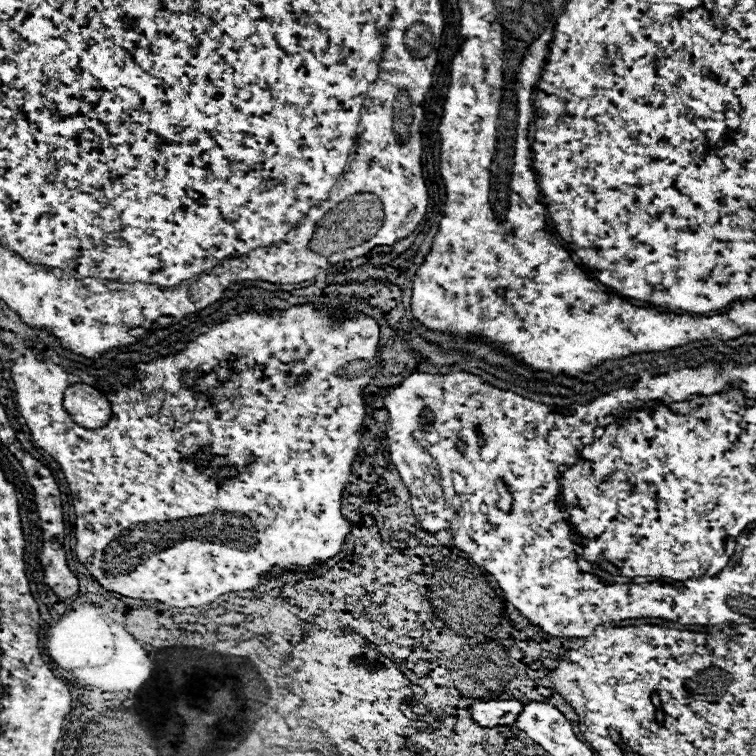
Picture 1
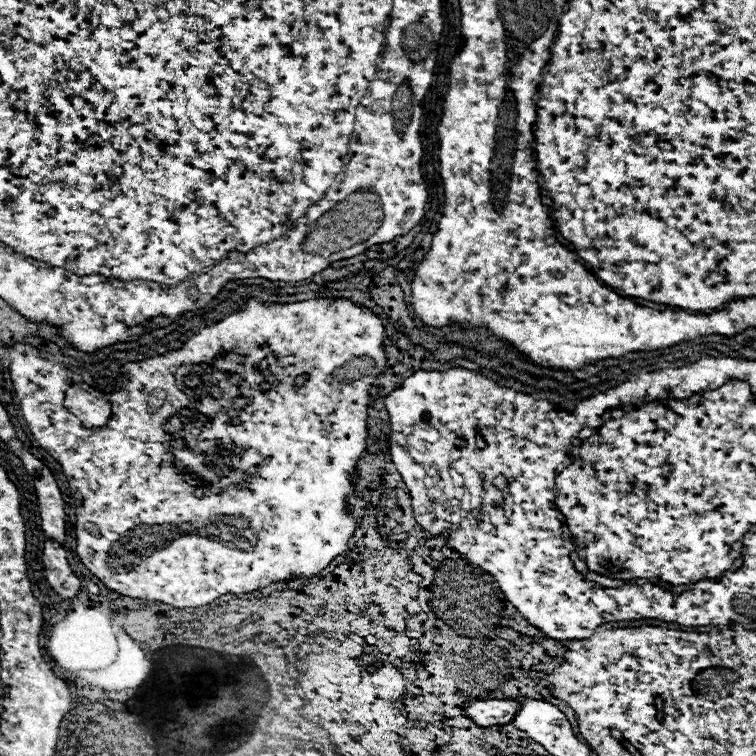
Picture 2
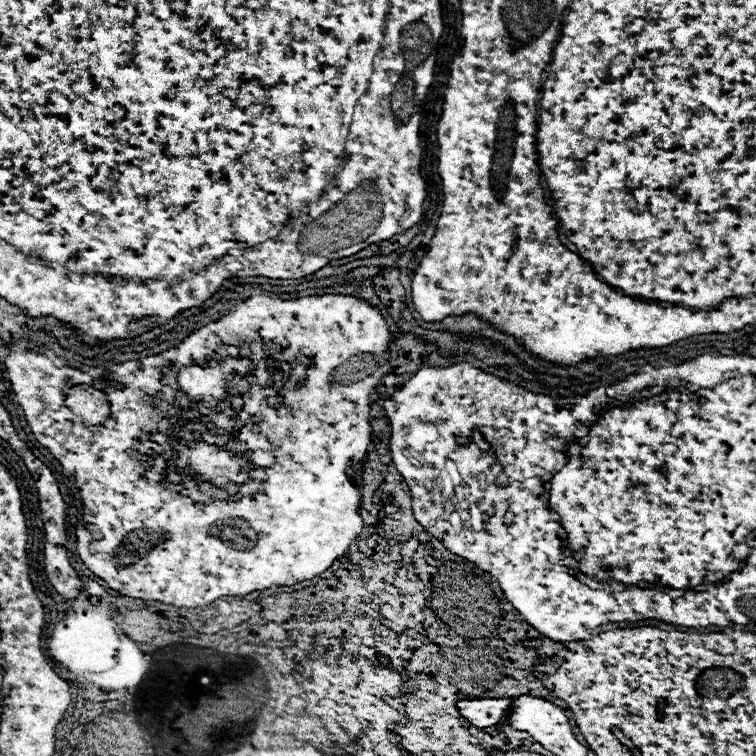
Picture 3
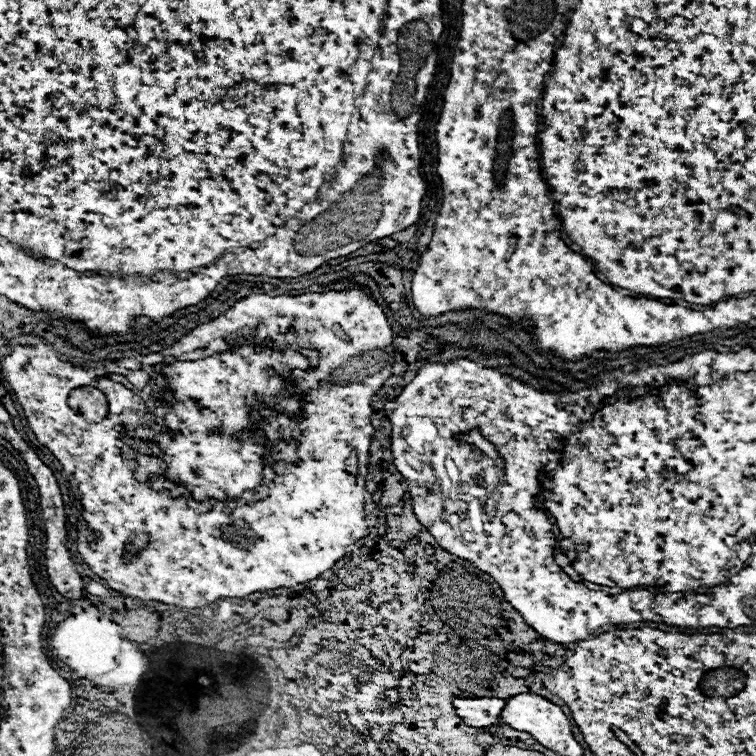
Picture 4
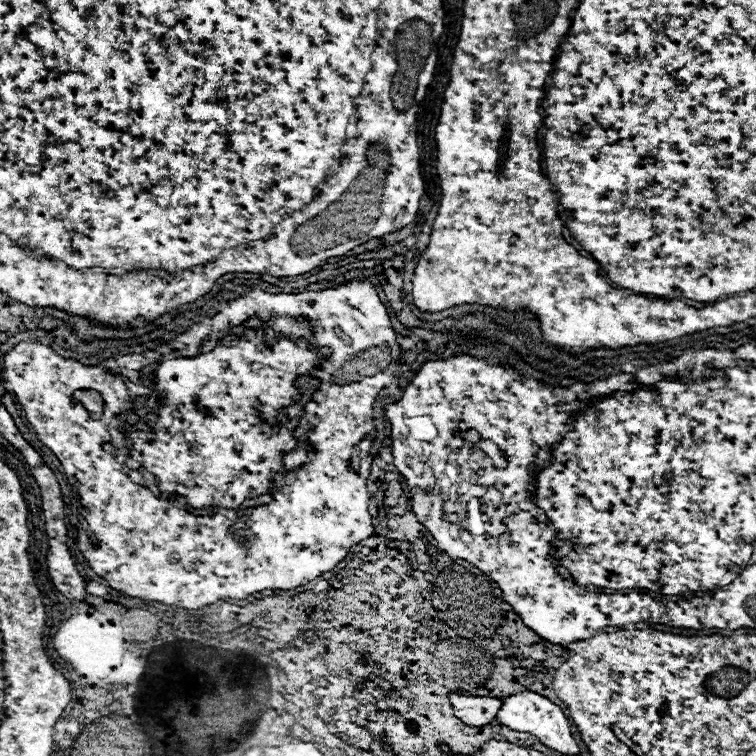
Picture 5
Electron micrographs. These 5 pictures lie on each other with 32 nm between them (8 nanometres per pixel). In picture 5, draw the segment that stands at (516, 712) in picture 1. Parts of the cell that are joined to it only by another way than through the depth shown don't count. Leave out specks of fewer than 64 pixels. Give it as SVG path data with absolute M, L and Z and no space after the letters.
M450 694L450 704L454 708L454 714L468 726L486 726L496 720L496 714L502 706L500 698L488 698L488 696L460 696Z

